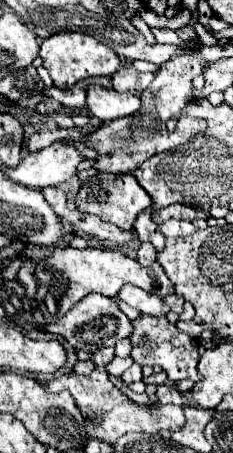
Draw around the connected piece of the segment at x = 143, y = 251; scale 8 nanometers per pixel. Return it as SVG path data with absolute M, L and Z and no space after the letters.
M140 244L138 248L138 258L136 258L142 266L150 266L152 262L156 262L156 250L150 244Z

